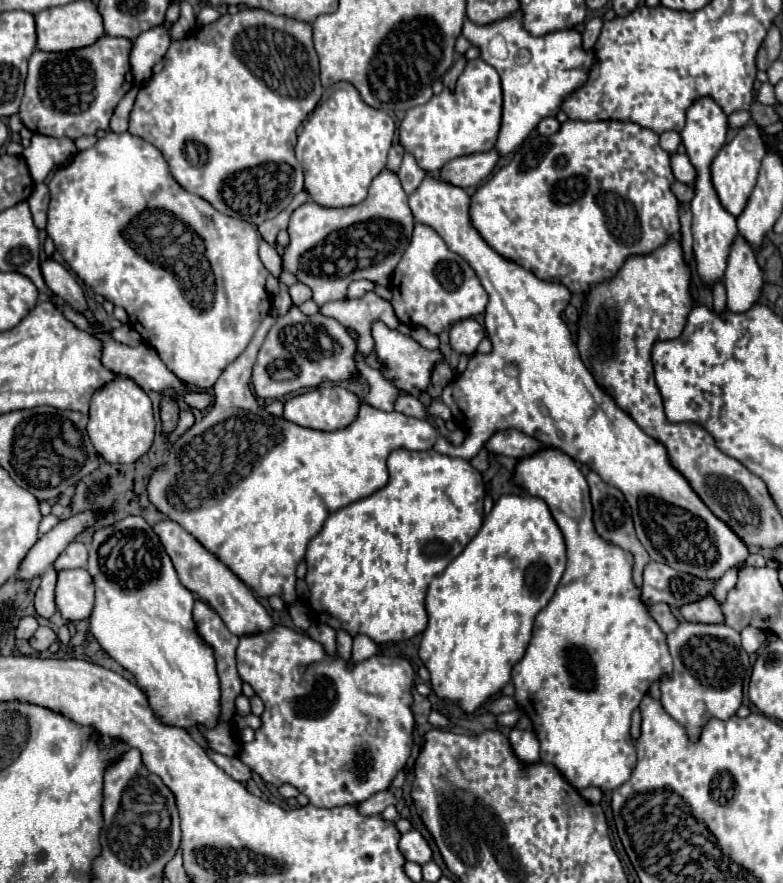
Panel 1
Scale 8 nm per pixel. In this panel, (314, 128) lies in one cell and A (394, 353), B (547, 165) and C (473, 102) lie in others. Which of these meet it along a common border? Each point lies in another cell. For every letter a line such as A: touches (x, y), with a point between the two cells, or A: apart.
A: apart
B: apart
C: touches (396, 132)

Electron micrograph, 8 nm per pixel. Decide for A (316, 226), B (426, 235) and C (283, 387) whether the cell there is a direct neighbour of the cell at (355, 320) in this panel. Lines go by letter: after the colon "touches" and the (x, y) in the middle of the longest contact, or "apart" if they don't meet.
A: touches (333, 300)
B: touches (394, 312)
C: touches (337, 321)

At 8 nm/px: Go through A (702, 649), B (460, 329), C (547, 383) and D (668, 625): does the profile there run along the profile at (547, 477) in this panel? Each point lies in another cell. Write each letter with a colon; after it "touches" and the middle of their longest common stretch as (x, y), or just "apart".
A: touches (671, 659)
B: apart
C: touches (562, 451)
D: touches (655, 620)

